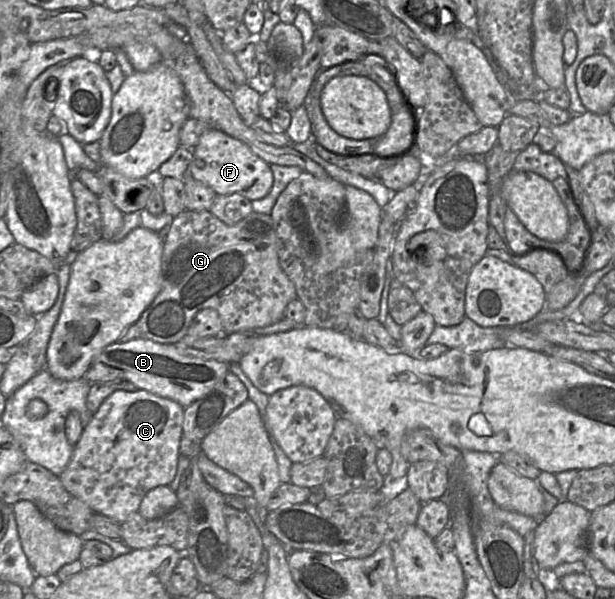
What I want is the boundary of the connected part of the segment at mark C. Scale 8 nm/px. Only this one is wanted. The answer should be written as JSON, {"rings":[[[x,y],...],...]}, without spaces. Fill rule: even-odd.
{"rings":[[[142,389],[134,392],[114,392],[92,415],[75,444],[70,462],[58,476],[63,486],[86,503],[94,513],[106,515],[123,523],[130,514],[138,512],[147,492],[157,486],[169,486],[174,479],[180,456],[180,441],[183,437],[184,409],[171,399]]]}

